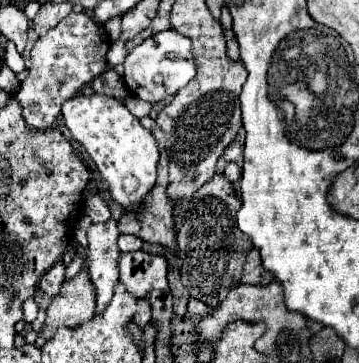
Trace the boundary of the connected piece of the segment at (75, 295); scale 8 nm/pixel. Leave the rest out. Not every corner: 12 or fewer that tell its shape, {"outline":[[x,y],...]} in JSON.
{"outline":[[82,269],[46,309],[38,341],[94,317],[94,285]]}

